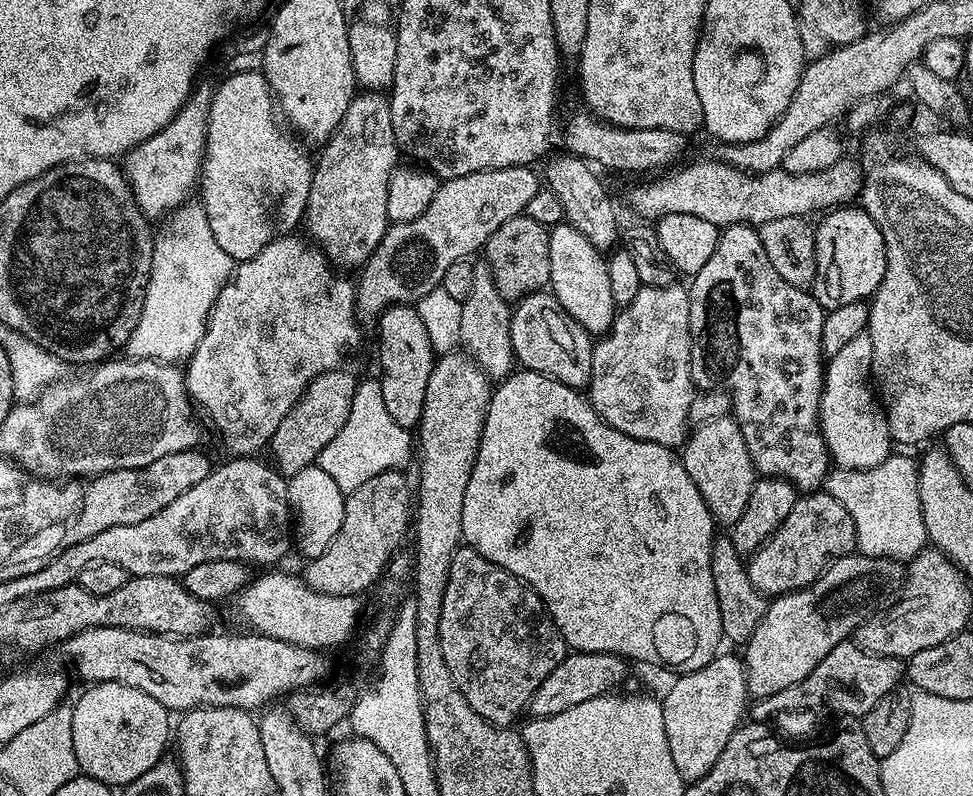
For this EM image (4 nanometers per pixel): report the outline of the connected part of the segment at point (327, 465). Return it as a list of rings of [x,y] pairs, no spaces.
[[[374,378],[363,379],[356,387],[345,426],[320,451],[318,466],[338,482],[341,492],[347,494],[362,486],[374,474],[406,467],[404,465],[410,460],[410,452],[414,450],[410,436],[409,429],[398,426],[387,413],[380,382]]]

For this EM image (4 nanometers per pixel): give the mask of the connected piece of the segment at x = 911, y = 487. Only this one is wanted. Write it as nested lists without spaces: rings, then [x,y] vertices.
[[[891,454],[880,464],[872,468],[833,467],[826,477],[826,491],[838,498],[842,506],[854,518],[857,549],[865,556],[885,556],[891,560],[907,562],[917,556],[926,544],[920,540],[920,522],[922,506],[918,498],[918,464],[908,456]]]

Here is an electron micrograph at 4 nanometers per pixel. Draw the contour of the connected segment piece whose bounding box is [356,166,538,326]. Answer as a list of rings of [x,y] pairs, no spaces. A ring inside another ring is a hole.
[[[528,166],[519,168],[491,168],[485,172],[471,172],[453,180],[443,181],[437,187],[434,198],[422,214],[413,220],[402,220],[393,223],[376,247],[372,256],[363,265],[364,277],[356,284],[356,315],[361,325],[375,325],[380,315],[392,304],[415,305],[426,294],[440,287],[442,274],[446,274],[453,262],[467,260],[473,254],[479,253],[484,243],[510,218],[521,215],[525,206],[534,198],[538,187],[533,169]]]

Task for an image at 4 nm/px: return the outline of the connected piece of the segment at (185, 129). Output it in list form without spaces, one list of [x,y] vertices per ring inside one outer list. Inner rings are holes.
[[[197,83],[188,101],[180,107],[173,120],[165,128],[158,130],[158,134],[136,145],[123,157],[124,179],[132,190],[133,200],[145,217],[160,218],[171,213],[181,207],[179,204],[187,202],[191,192],[193,195],[197,191],[200,167],[204,165],[204,147],[213,91],[211,83]]]

